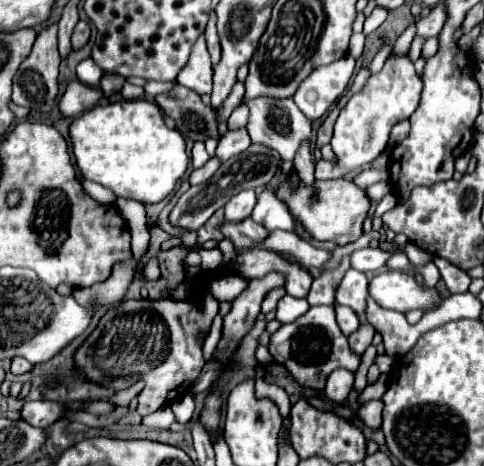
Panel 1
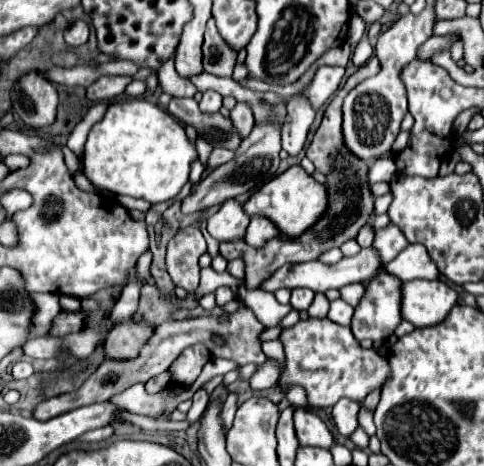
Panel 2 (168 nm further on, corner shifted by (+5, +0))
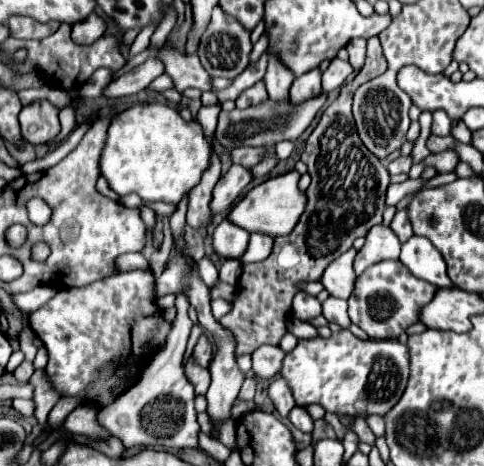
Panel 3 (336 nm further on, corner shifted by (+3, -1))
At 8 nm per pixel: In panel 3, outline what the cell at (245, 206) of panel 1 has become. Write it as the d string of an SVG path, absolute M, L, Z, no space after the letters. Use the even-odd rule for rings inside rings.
M223 219L215 227L213 247L221 257L225 257L225 259L241 257L247 249L247 243L249 243L249 233L243 227L231 223L229 219Z

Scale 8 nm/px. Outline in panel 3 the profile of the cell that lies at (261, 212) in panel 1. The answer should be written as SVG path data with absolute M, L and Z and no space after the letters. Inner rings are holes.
M251 233L249 239L249 247L245 251L245 255L241 257L243 263L255 263L255 261L263 261L269 257L273 247L273 237L263 235L263 233Z

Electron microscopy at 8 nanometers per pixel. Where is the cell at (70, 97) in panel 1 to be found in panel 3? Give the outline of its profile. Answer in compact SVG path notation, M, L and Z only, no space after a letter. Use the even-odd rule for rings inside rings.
M147 59L145 63L137 65L135 69L123 73L121 77L113 79L105 89L105 97L125 97L125 95L135 95L141 89L147 89L149 83L159 77L165 71L163 63L159 59Z

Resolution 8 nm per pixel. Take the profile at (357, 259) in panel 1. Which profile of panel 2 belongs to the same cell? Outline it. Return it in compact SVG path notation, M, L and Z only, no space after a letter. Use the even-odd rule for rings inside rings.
M389 222L385 228L377 230L375 232L375 242L373 242L373 248L379 250L381 254L381 262L387 264L391 258L395 258L405 246L407 246L407 238L403 236L403 232L393 224Z

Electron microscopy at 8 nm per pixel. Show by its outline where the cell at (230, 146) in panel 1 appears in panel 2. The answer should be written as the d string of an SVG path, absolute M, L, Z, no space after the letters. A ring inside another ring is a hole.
M237 102L237 106L231 110L231 120L233 120L237 132L239 132L243 138L249 134L249 130L251 130L253 124L255 124L253 112L249 110L249 106L245 106L245 102Z

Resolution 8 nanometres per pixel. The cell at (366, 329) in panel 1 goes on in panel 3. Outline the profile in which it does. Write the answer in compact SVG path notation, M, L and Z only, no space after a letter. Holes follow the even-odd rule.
M399 261L377 263L355 281L355 291L349 299L351 323L359 325L371 339L397 339L411 323L419 321L419 303L431 301L435 289L437 287L431 287L431 283L415 279Z

